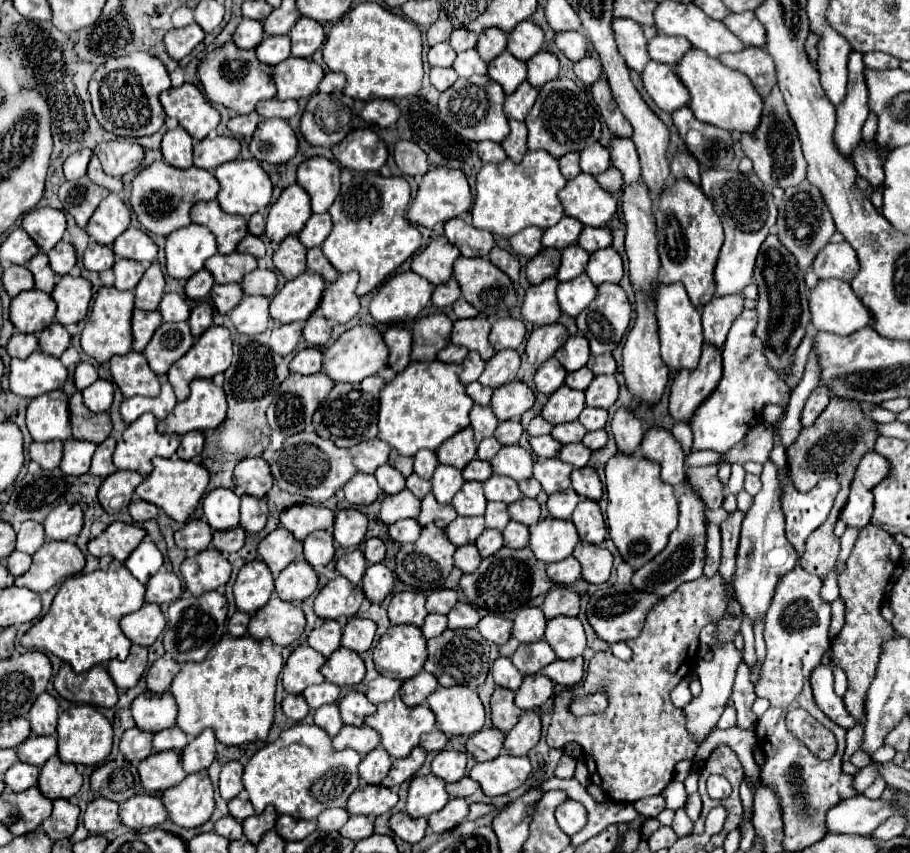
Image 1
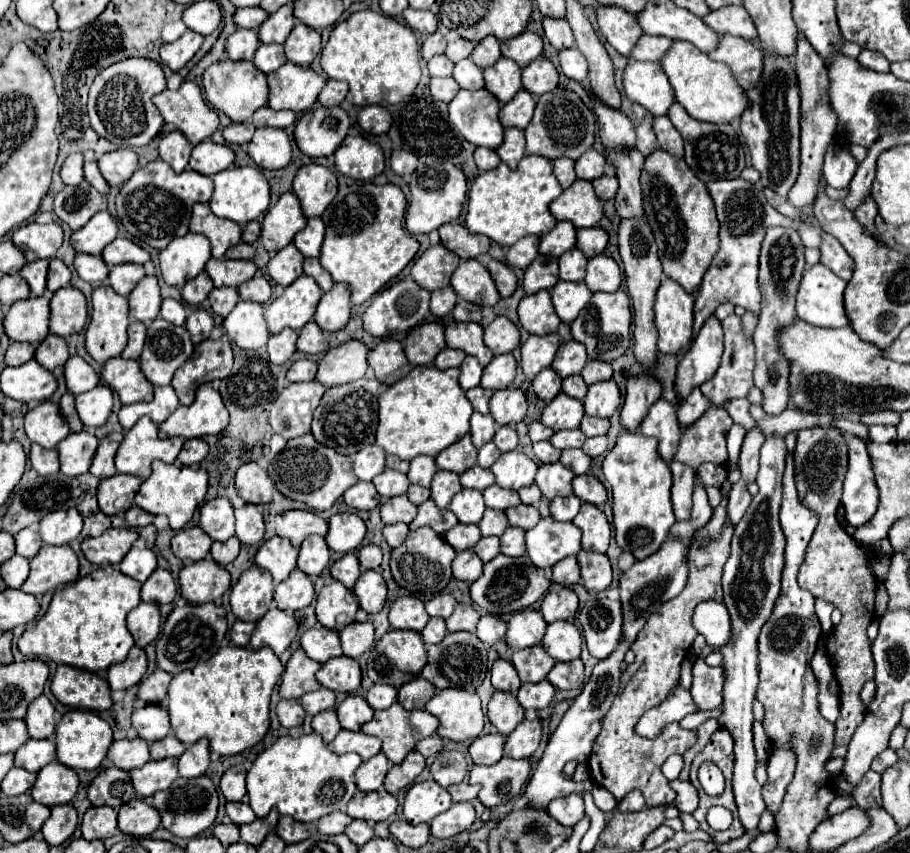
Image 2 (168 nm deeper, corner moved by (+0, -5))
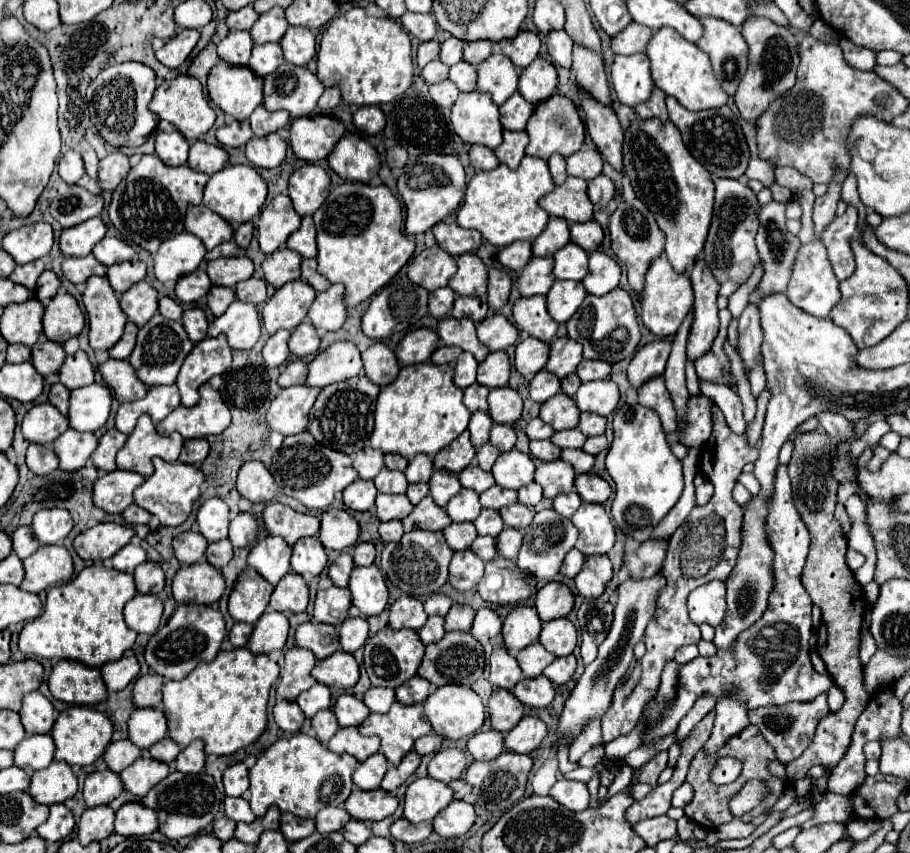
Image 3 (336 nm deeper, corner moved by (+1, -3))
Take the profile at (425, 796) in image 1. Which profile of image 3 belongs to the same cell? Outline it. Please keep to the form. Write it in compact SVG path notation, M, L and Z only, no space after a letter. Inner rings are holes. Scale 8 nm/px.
M431 777L415 779L405 793L405 817L411 823L431 821L443 807L453 801L453 791Z

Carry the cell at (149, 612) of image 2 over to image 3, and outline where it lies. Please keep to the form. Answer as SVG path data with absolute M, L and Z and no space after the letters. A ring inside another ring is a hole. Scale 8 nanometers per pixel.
M135 595L125 605L123 615L129 629L133 629L135 633L153 635L163 615L163 603L157 595Z

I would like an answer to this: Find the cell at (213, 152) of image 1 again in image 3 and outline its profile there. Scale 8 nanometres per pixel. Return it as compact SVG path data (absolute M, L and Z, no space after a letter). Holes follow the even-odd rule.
M197 141L189 149L187 165L191 169L195 169L195 171L213 175L213 173L221 171L227 165L227 159L229 159L229 155L227 155L227 151L223 147L209 145L205 141Z

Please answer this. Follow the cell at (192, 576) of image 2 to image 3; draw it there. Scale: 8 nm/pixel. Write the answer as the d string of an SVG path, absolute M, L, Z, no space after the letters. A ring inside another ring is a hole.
M209 563L181 567L173 577L173 597L177 603L211 605L219 601L223 591L225 591L223 575Z

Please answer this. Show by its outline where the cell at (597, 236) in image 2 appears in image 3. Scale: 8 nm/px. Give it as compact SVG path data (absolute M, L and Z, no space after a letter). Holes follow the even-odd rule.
M587 221L587 223L571 223L571 241L583 247L587 253L595 251L603 243L603 229L597 221Z

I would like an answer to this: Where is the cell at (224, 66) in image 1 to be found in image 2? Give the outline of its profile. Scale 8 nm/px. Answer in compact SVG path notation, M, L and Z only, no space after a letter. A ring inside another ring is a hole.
M220 61L210 65L204 71L202 85L206 91L206 99L214 109L224 111L234 123L248 121L258 107L264 107L268 101L268 85L266 75L254 67L252 61Z

